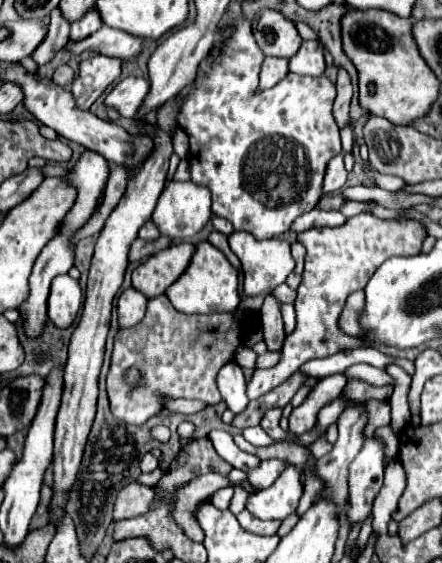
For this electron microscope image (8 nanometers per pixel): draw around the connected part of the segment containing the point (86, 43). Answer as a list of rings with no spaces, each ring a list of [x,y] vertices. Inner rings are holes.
[[[102,27],[94,35],[88,35],[86,39],[72,41],[68,39],[64,49],[72,53],[74,57],[84,53],[102,53],[108,57],[118,57],[122,61],[134,59],[142,49],[142,39],[136,39],[134,35],[128,35],[124,31],[116,31],[112,27]]]

